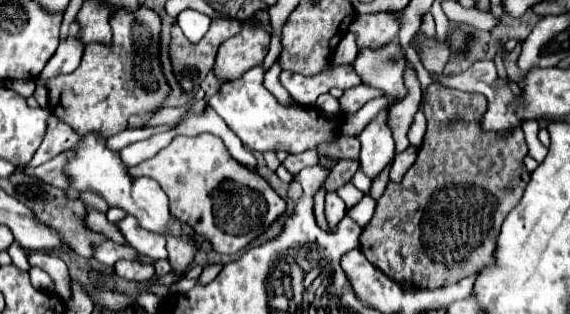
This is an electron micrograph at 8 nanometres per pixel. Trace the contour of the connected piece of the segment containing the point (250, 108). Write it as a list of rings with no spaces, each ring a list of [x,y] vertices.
[[[255,66],[255,68],[247,70],[241,78],[223,82],[221,88],[217,90],[217,94],[213,98],[209,98],[209,104],[213,106],[213,110],[241,138],[241,142],[249,150],[259,150],[259,152],[285,150],[289,154],[297,154],[297,152],[311,150],[321,142],[331,142],[339,136],[339,126],[341,126],[343,118],[357,112],[365,102],[383,96],[377,88],[361,84],[361,86],[345,90],[343,98],[339,100],[341,112],[337,116],[329,116],[329,114],[321,112],[319,108],[305,108],[305,106],[285,108],[263,86],[263,74],[265,74],[265,70],[261,66]]]

